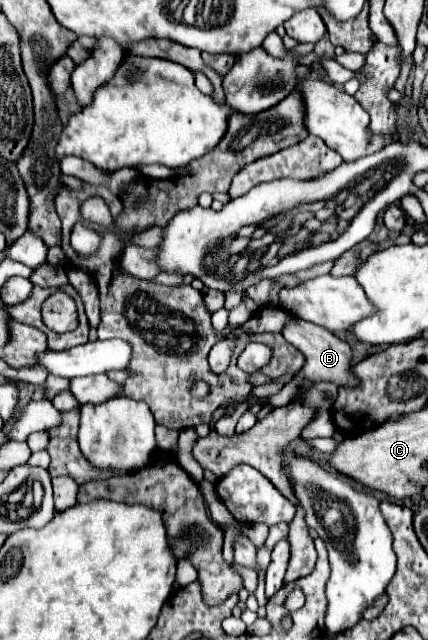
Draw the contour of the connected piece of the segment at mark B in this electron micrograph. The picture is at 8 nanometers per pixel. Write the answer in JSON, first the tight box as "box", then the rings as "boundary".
{"box":[267,316,356,407],"boundary":[[[290,316],[290,320],[286,322],[286,326],[282,328],[282,336],[292,342],[304,356],[306,356],[306,364],[304,368],[298,372],[291,382],[285,385],[277,394],[267,398],[274,407],[281,407],[288,404],[294,396],[295,392],[300,388],[300,382],[303,380],[326,380],[326,382],[334,382],[338,386],[356,386],[356,378],[350,374],[350,346],[348,342],[344,342],[342,338],[338,338],[336,334],[328,332],[326,328],[320,328],[316,324],[310,324],[306,320],[300,320],[296,316]]]}

